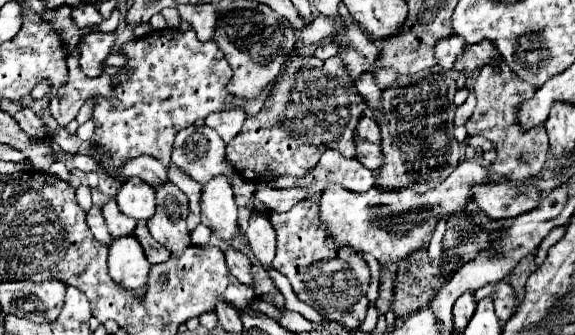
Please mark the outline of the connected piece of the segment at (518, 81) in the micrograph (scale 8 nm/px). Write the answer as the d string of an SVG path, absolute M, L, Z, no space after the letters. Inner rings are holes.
M494 58L490 64L482 66L476 82L474 82L474 94L477 104L474 114L468 118L466 132L468 136L482 136L490 140L496 148L496 160L490 164L490 172L496 178L510 180L510 182L524 182L540 174L546 152L548 152L548 134L544 126L534 126L528 130L522 130L518 122L518 110L524 100L530 100L536 88L522 80L510 66L504 62L504 58Z

